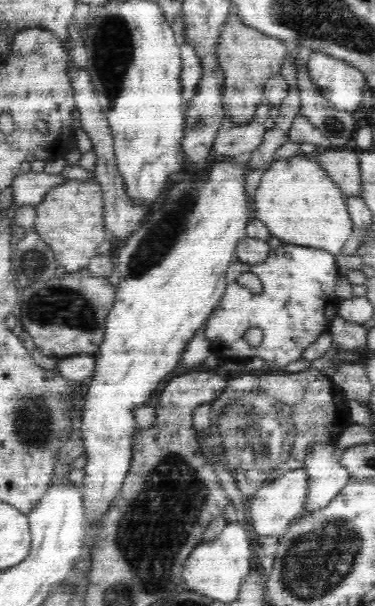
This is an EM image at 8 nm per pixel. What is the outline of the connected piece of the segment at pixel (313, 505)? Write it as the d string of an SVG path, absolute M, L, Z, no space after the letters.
M336 443L309 446L304 469L307 471L309 494L303 514L311 515L327 507L340 494L351 479L350 474L339 464L340 454L335 452Z

